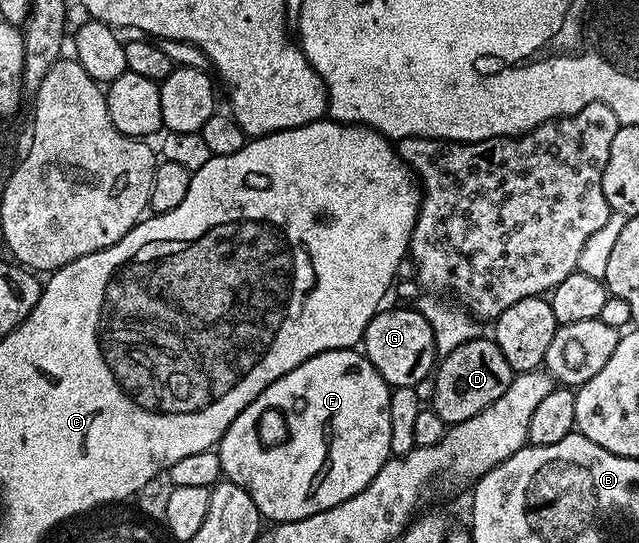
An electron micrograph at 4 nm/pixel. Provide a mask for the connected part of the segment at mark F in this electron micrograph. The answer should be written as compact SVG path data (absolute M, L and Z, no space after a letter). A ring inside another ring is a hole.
M340 348L339 350L320 352L307 358L307 362L295 366L295 370L291 370L287 374L283 374L283 378L271 382L271 386L267 386L267 390L263 390L263 394L259 394L259 398L255 398L255 402L251 402L251 406L247 406L247 410L243 410L239 414L239 418L235 418L235 422L231 422L231 426L223 434L220 444L215 449L219 454L222 477L235 482L235 486L243 486L243 490L247 490L247 494L251 494L255 506L259 506L262 517L266 521L273 520L269 522L277 524L311 518L311 514L331 510L331 506L339 506L343 502L347 502L347 498L355 498L355 494L359 494L359 490L363 490L367 486L367 482L371 482L371 478L375 478L375 474L379 474L379 470L383 470L385 463L391 459L390 391L388 382L381 377L379 370L375 370L375 366L365 357L364 351Z

